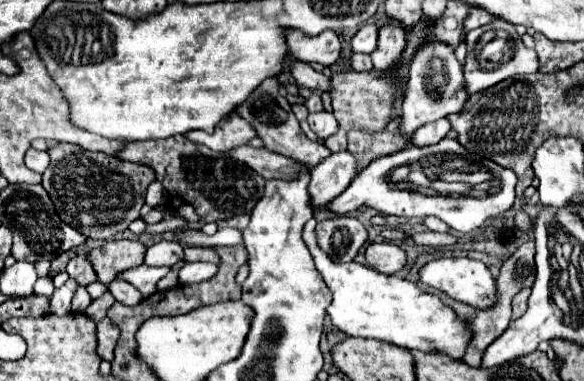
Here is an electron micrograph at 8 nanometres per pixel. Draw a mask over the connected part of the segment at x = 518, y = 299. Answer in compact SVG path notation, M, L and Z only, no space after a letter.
M521 289L521 291L513 297L513 301L511 301L511 305L513 305L513 319L517 319L517 317L521 317L521 315L525 313L529 293L531 293L531 289Z

